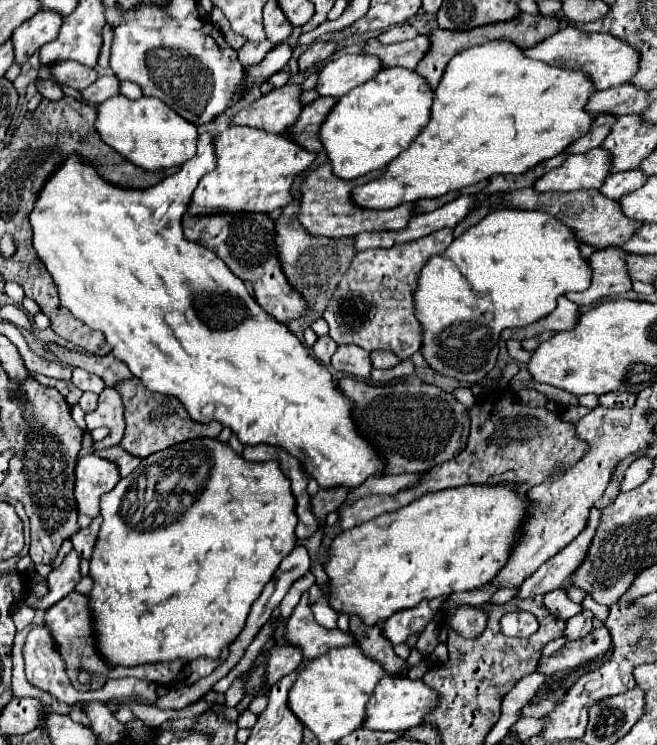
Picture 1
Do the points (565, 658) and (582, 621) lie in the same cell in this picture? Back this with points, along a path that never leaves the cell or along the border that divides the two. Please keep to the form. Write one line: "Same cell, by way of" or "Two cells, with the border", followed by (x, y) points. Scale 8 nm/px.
Two cells, with the border (568, 641), (580, 640), (581, 638), (588, 636), (589, 632), (592, 632), (594, 629)

